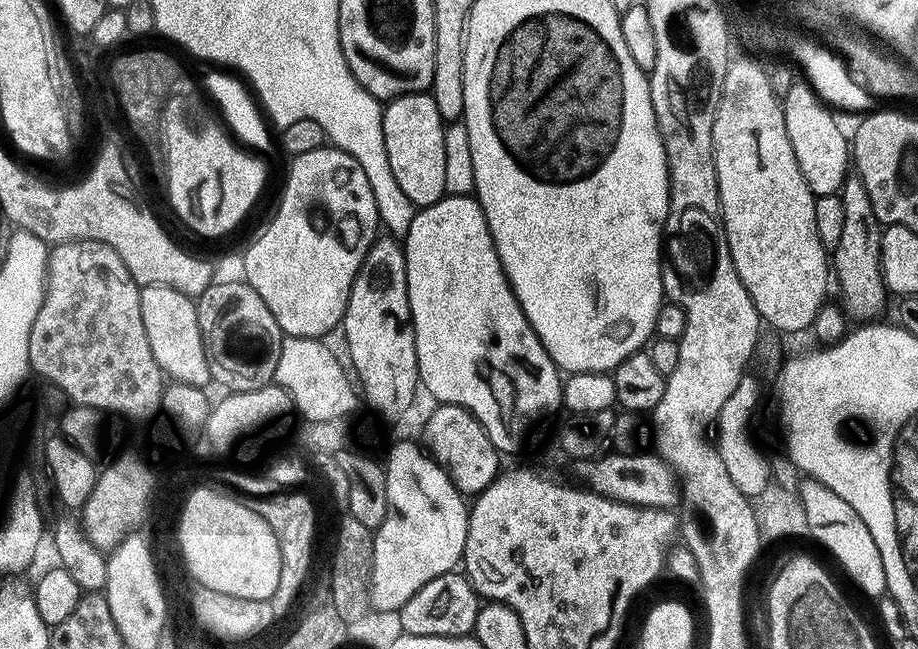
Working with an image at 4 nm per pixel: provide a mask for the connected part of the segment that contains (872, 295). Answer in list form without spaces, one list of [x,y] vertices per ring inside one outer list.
[[[850,172],[844,180],[840,191],[840,197],[844,206],[844,225],[842,234],[835,249],[832,251],[832,266],[834,274],[838,276],[840,292],[844,298],[842,309],[849,319],[856,322],[872,322],[884,312],[884,303],[890,299],[888,287],[884,284],[884,271],[880,265],[880,234],[882,225],[879,218],[874,214],[874,206],[870,206],[870,194],[866,194],[866,186],[859,175]]]

